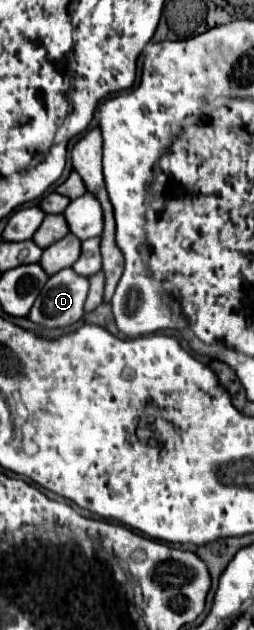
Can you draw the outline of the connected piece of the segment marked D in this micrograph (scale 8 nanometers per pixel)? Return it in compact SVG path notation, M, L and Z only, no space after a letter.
M72 267L52 275L32 305L28 317L40 329L66 327L84 315L88 295L88 277L78 275Z

